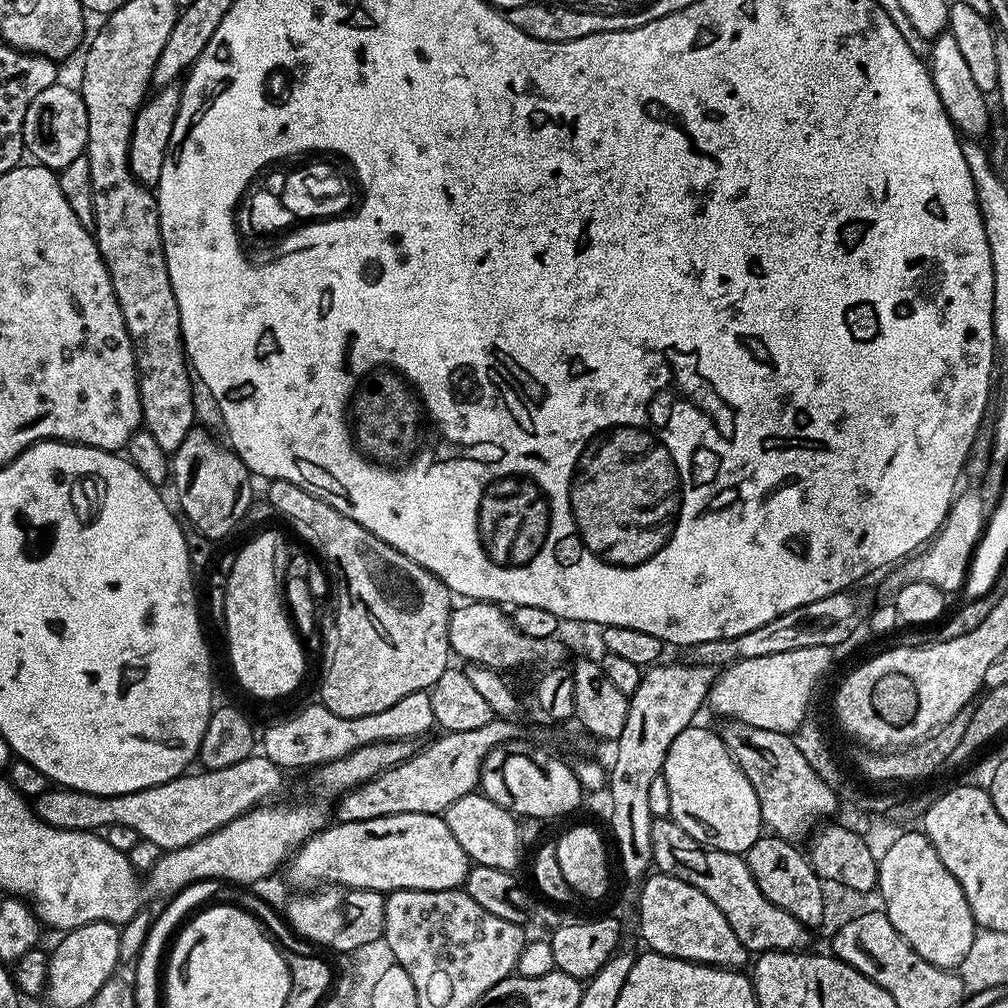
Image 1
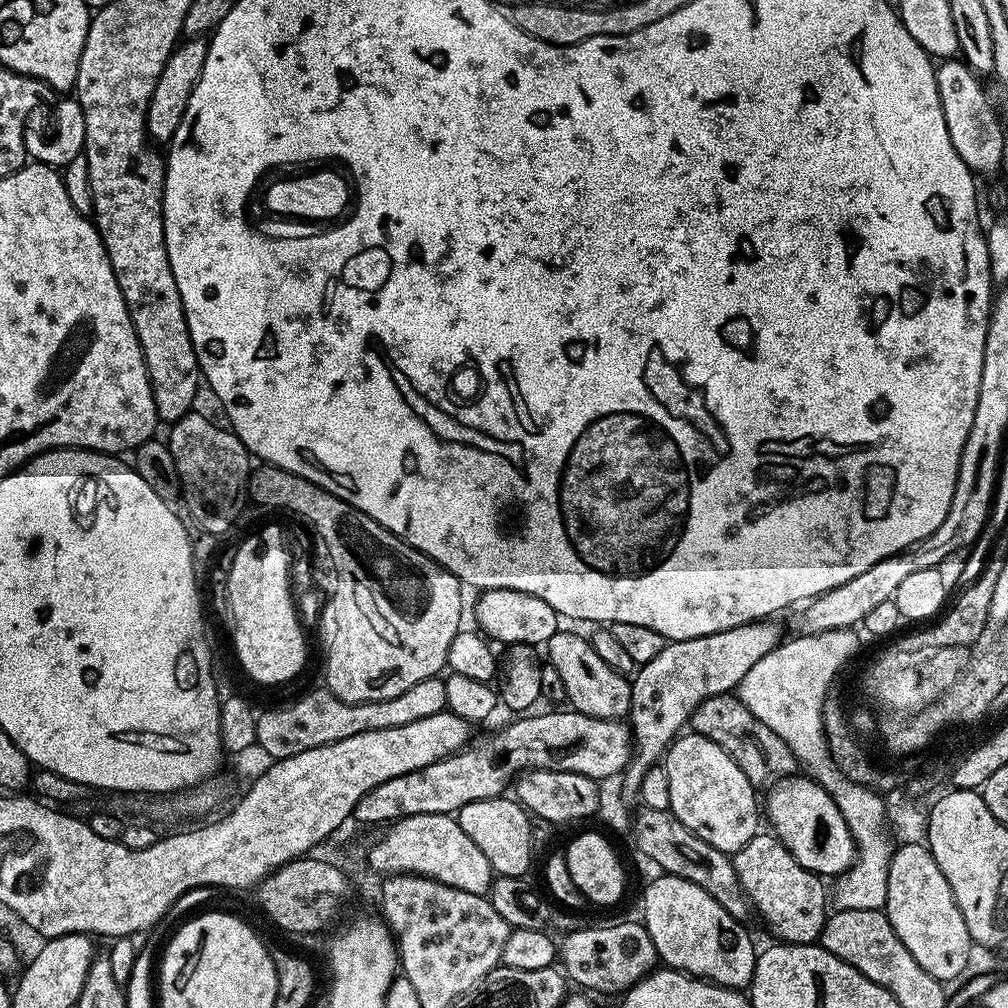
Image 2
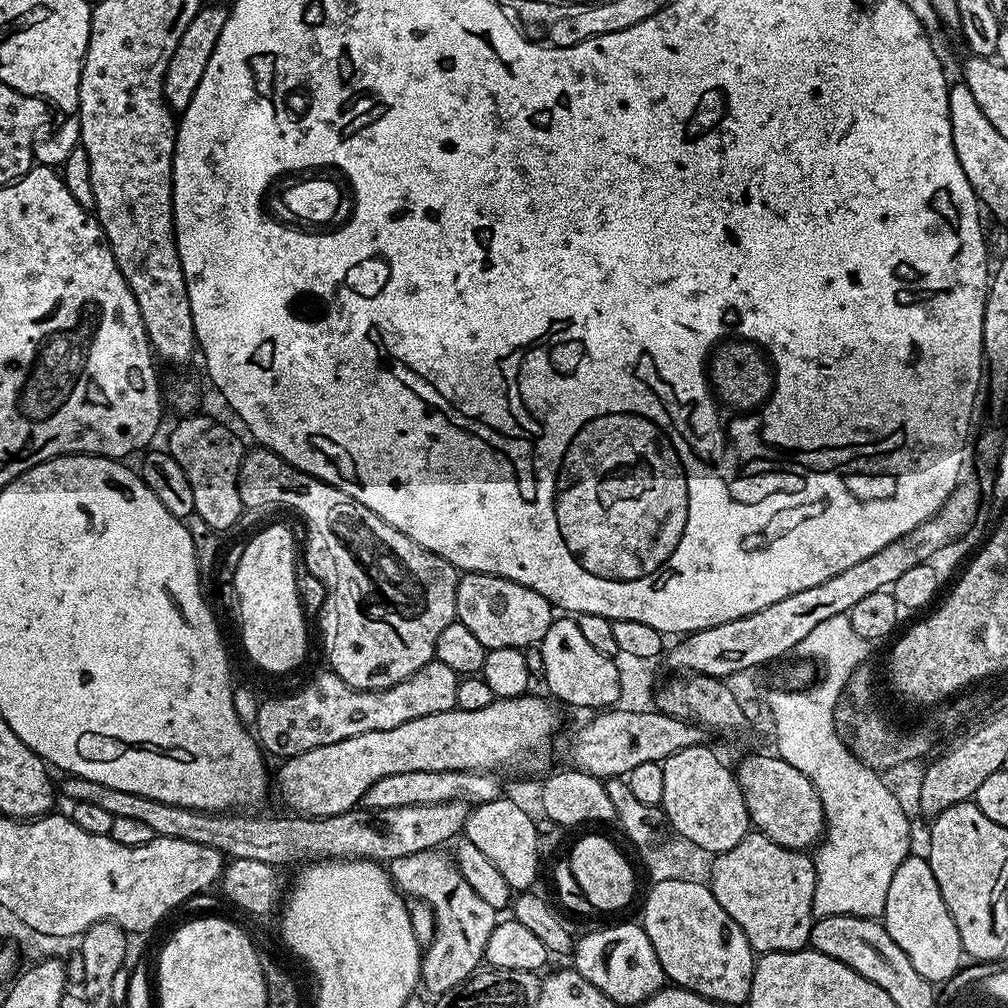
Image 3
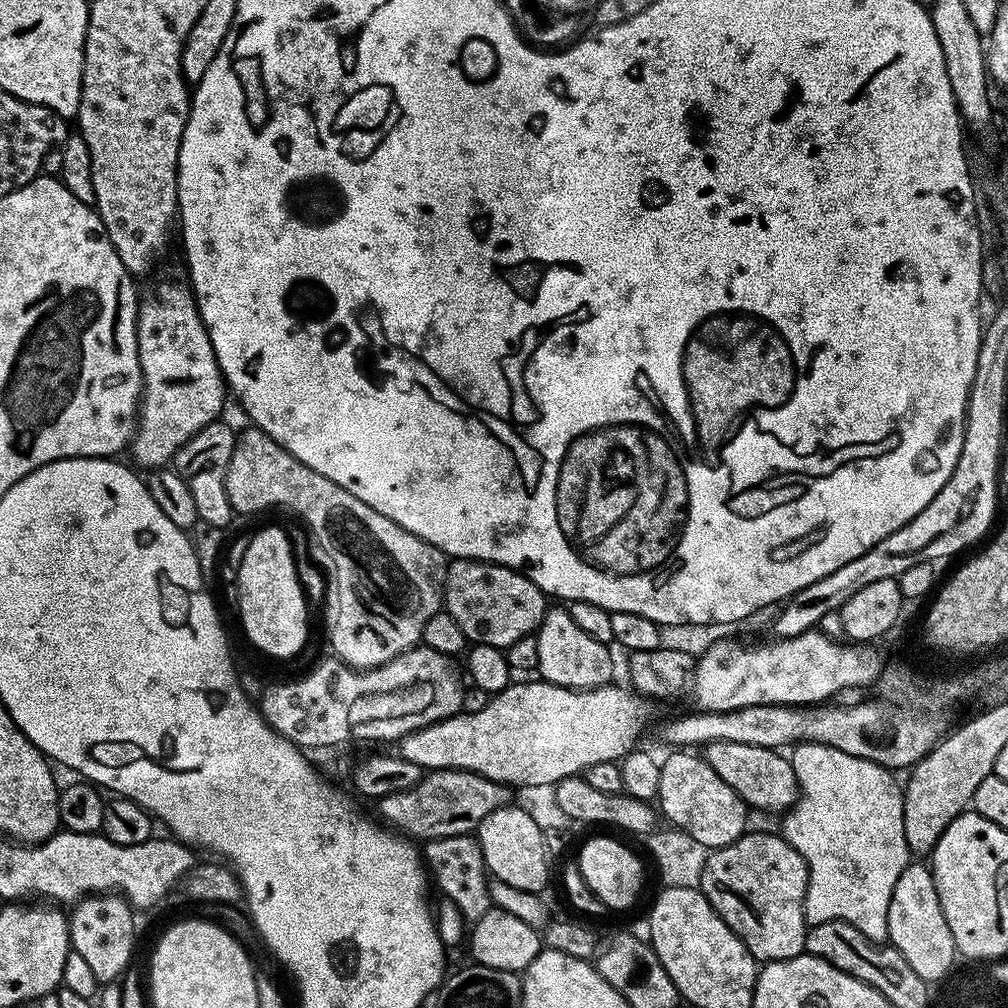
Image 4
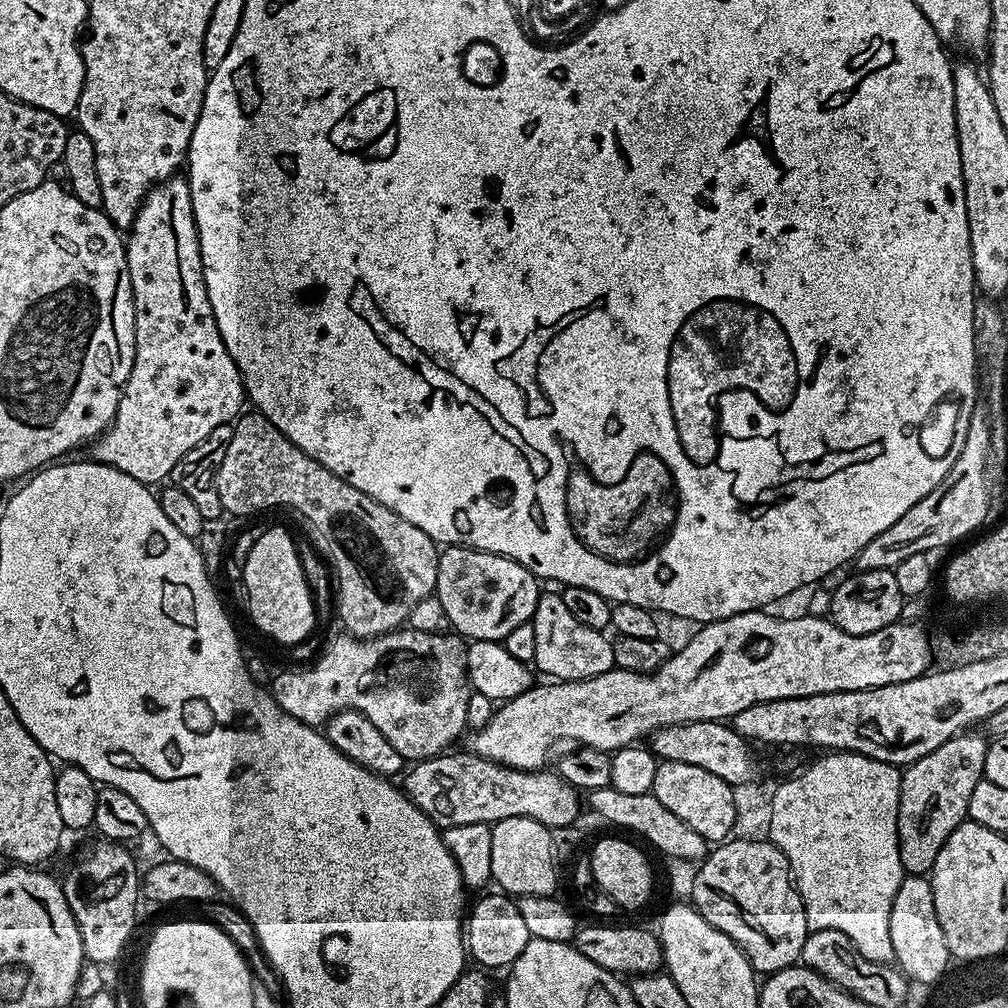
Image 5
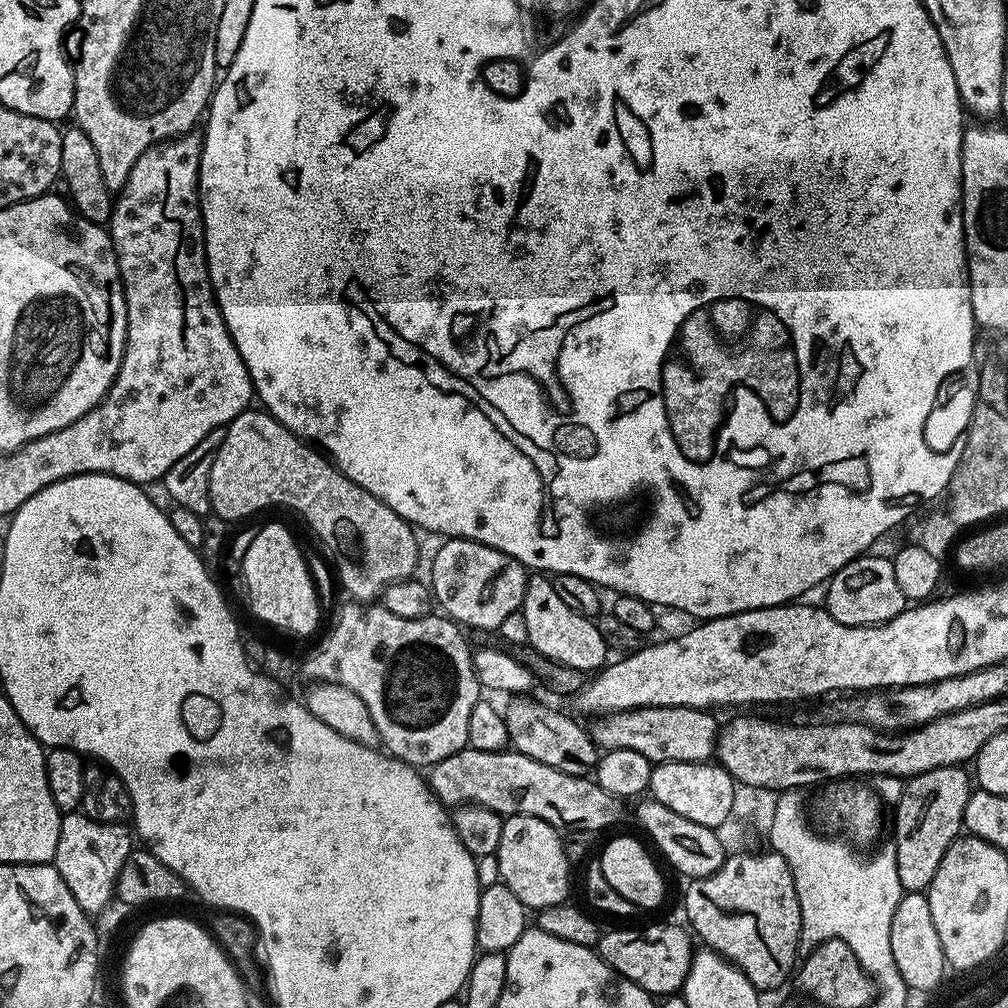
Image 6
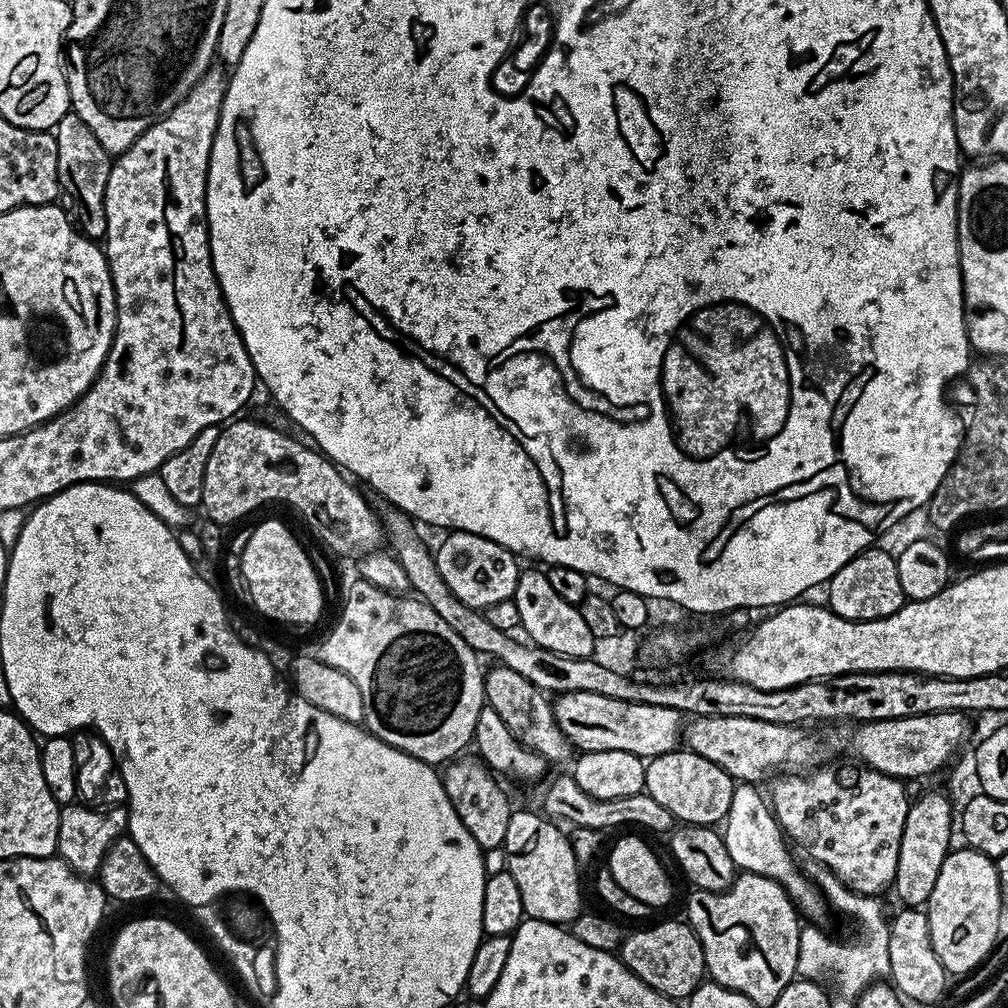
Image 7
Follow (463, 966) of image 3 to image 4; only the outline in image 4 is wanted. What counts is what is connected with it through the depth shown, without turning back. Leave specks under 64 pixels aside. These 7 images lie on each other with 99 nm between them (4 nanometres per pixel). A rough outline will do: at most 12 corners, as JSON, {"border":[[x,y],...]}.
{"border":[[475,835],[429,840],[440,892],[475,922],[493,907]]}

